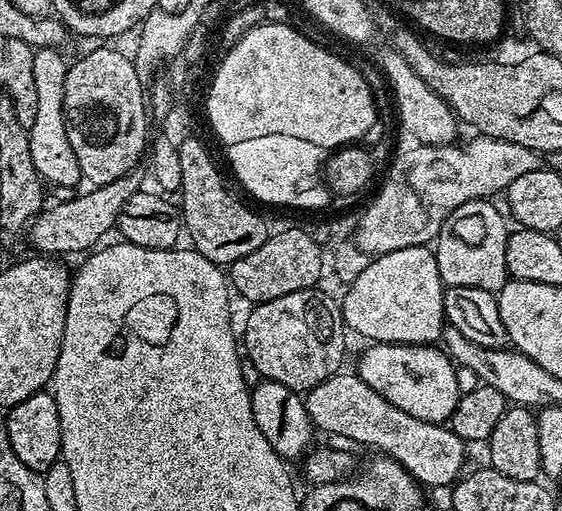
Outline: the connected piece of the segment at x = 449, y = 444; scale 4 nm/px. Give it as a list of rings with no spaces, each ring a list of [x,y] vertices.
[[[344,374],[331,375],[326,381],[314,385],[303,396],[306,413],[317,432],[325,431],[326,434],[337,435],[340,439],[353,439],[354,442],[361,443],[364,447],[373,447],[376,453],[392,459],[398,465],[406,468],[417,483],[425,488],[429,487],[428,489],[449,488],[457,479],[461,478],[462,472],[465,470],[464,450],[466,450],[466,444],[464,440],[454,434],[451,426],[430,421],[418,421],[418,417],[410,417],[410,413],[402,413],[402,409],[398,409],[398,405],[390,405],[390,401],[386,401],[386,397],[374,393],[374,389],[370,389],[370,385],[366,385],[366,381],[362,381],[359,374]]]

